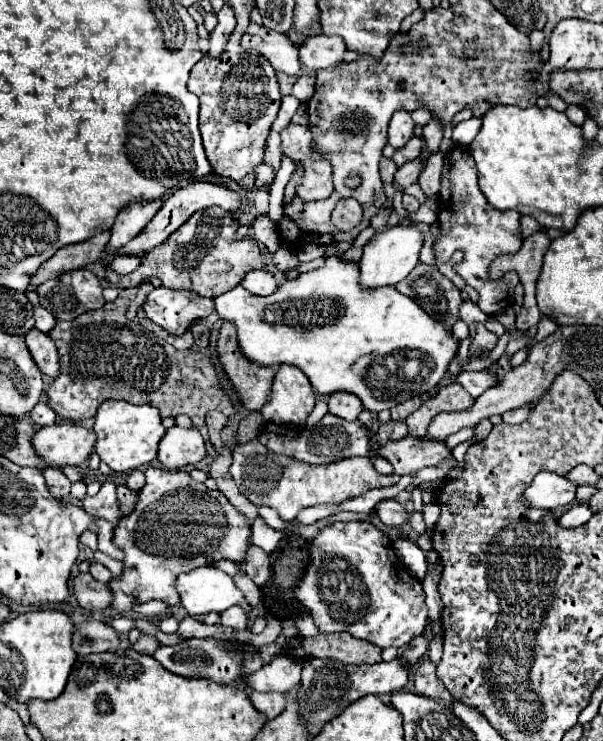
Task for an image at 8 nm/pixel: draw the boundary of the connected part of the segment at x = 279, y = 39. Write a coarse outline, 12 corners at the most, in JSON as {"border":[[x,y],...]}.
{"border":[[249,24],[241,46],[277,72],[301,74],[297,46],[285,34]]}

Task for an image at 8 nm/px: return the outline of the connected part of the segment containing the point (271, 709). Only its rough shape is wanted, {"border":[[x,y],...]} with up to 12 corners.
{"border":[[253,692],[251,702],[267,718],[285,710],[285,694]]}

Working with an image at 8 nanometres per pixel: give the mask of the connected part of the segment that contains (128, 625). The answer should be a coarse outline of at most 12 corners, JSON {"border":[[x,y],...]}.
{"border":[[127,616],[107,618],[105,624],[113,626],[119,634],[133,628],[133,618]]}

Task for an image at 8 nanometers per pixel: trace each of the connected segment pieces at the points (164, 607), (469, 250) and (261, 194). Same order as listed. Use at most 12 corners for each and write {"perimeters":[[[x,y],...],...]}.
{"perimeters":[[[160,600],[135,604],[133,610],[144,616],[164,618],[169,606]],[[455,146],[441,172],[435,256],[493,316],[513,304],[517,272],[487,276],[523,244],[517,210],[493,208],[475,160]],[[259,188],[254,205],[257,213],[269,213],[267,188]]]}

